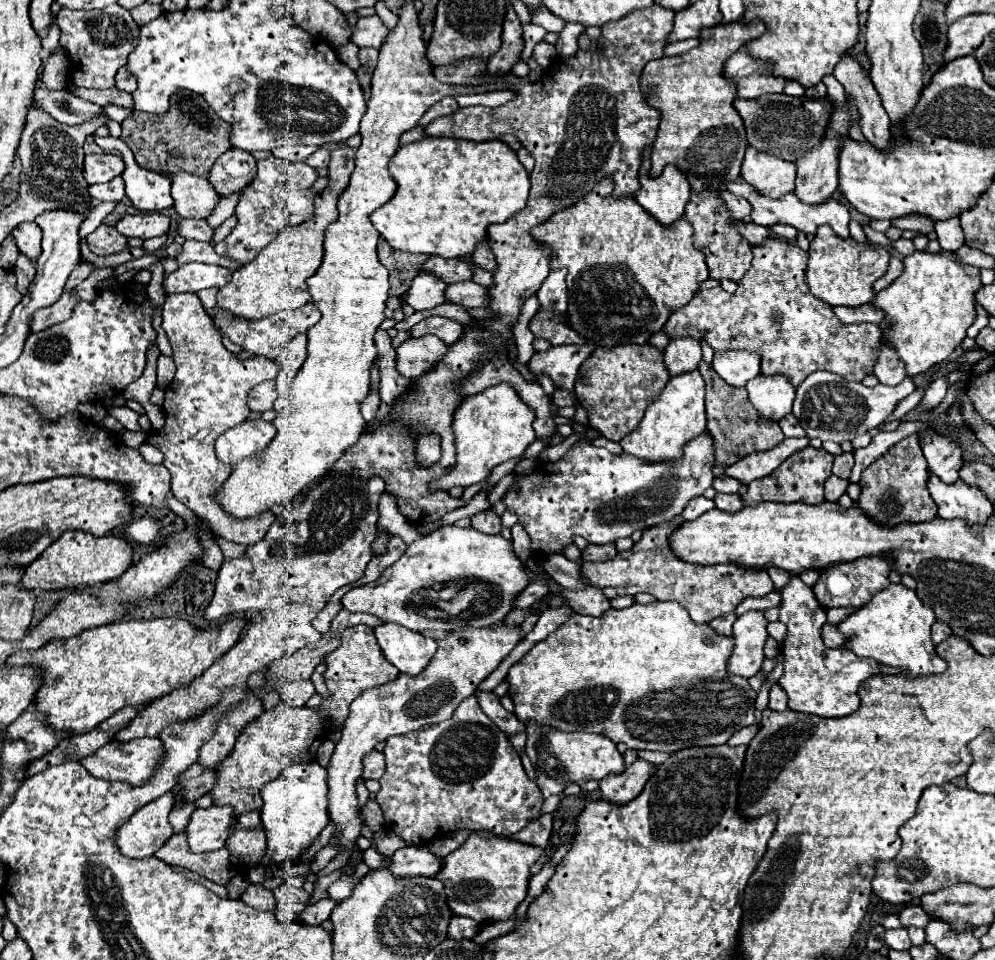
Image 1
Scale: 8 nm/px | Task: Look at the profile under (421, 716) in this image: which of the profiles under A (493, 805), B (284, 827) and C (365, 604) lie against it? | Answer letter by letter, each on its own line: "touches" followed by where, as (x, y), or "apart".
A: touches (433, 723)
B: touches (327, 794)
C: touches (475, 627)

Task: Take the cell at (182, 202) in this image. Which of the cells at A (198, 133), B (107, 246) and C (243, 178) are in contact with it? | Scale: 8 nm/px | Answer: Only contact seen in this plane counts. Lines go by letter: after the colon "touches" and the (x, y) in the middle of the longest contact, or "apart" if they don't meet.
A: touches (187, 172)
B: apart
C: touches (213, 187)

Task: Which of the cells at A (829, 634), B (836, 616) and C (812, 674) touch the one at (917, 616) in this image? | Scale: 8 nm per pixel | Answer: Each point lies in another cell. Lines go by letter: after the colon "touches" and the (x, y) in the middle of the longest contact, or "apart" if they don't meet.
A: touches (843, 634)
B: touches (847, 616)
C: touches (862, 656)

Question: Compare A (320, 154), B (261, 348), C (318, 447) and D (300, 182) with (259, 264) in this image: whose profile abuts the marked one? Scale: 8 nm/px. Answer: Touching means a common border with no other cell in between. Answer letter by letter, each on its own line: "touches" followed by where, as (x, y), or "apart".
A: touches (329, 159)
B: touches (253, 319)
C: touches (330, 224)
D: touches (284, 228)

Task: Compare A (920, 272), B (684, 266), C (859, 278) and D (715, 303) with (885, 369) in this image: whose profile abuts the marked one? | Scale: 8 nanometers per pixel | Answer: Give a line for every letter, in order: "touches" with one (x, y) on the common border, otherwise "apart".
A: touches (896, 353)
B: apart
C: apart
D: touches (878, 354)

